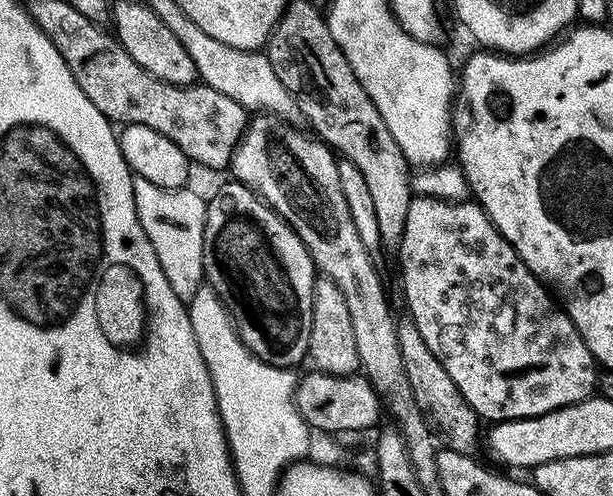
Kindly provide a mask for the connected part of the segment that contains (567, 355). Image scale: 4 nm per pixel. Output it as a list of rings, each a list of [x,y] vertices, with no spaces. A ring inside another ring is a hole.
[[[412,196],[409,203],[409,215],[405,215],[405,231],[401,235],[397,256],[399,256],[399,269],[403,272],[403,293],[407,296],[408,307],[411,308],[409,310],[411,320],[415,322],[417,331],[421,331],[421,339],[425,339],[429,351],[433,351],[433,355],[441,359],[441,367],[449,371],[449,379],[457,383],[457,391],[461,391],[469,407],[473,407],[473,411],[478,413],[484,422],[498,423],[526,417],[540,417],[554,409],[584,401],[596,392],[597,362],[589,351],[585,339],[581,339],[577,327],[571,322],[566,309],[557,304],[548,286],[535,277],[533,271],[529,271],[529,267],[517,255],[517,251],[504,239],[501,231],[497,231],[489,215],[474,200],[445,201],[435,197]]]

